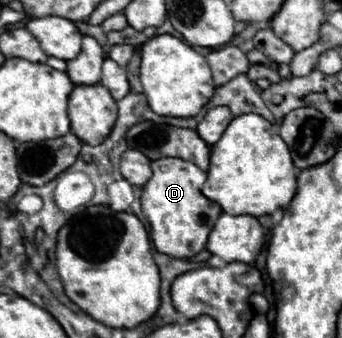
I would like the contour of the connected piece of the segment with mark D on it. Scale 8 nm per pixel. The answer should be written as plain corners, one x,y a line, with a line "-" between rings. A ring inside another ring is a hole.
159,158
151,162
153,176
143,186
141,208
151,224
151,240
155,248
173,258
193,258
207,246
207,236
221,216
219,204
201,194
207,174
195,164
179,158

